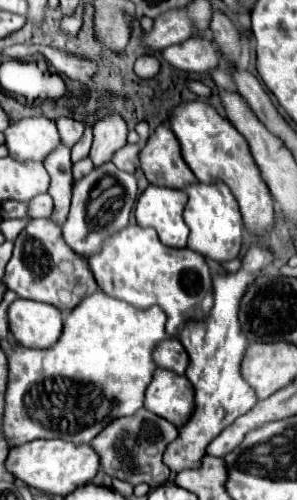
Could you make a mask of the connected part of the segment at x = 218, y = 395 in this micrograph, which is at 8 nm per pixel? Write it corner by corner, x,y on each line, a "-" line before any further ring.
253,244
245,254
243,268
239,272
227,276
213,274
213,296
215,296
213,310
203,322
195,320
187,322
179,334
179,340
189,354
189,368
185,370
185,376
193,384
197,408
193,410
193,416
189,416
189,424
185,424
185,428
177,428
179,430
177,440
169,444
169,448
165,450
165,464
169,466
171,472
199,468
209,442
221,430
231,426
239,416
247,414
257,404
255,392
241,376
241,360
245,356
249,342
241,332
237,312
247,286
253,282
253,274
269,266
271,260
273,256
267,248
263,248
261,244

